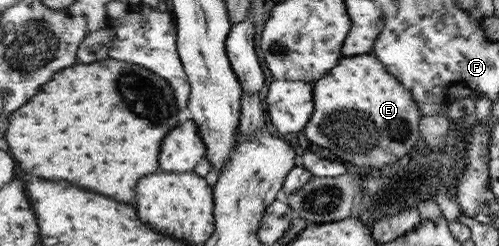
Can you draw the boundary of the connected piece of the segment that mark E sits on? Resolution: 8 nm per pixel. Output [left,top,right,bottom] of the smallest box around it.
[306,54,420,172]

